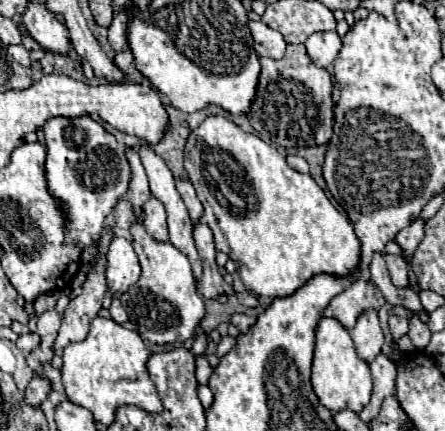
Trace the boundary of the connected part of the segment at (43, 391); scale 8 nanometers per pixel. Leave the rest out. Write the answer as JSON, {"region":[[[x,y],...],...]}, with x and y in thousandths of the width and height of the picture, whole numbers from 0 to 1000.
{"region":[[[79,872],[79,877],[65,886],[61,905],[56,905],[56,937],[65,937],[65,942],[88,942],[88,937],[106,923],[110,905],[115,905],[110,882],[97,882],[97,877]]]}

